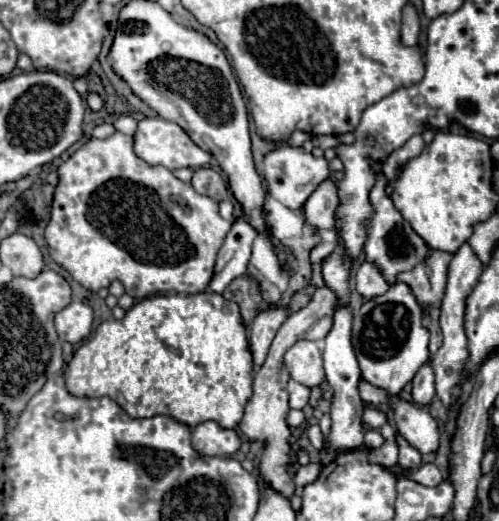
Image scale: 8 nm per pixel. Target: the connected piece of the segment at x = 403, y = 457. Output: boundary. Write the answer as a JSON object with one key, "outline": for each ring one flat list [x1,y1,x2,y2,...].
{"outline":[[398,435,398,443,400,443,400,459,398,459,398,465,402,469,416,469,422,465,422,455,412,449,400,435]]}

